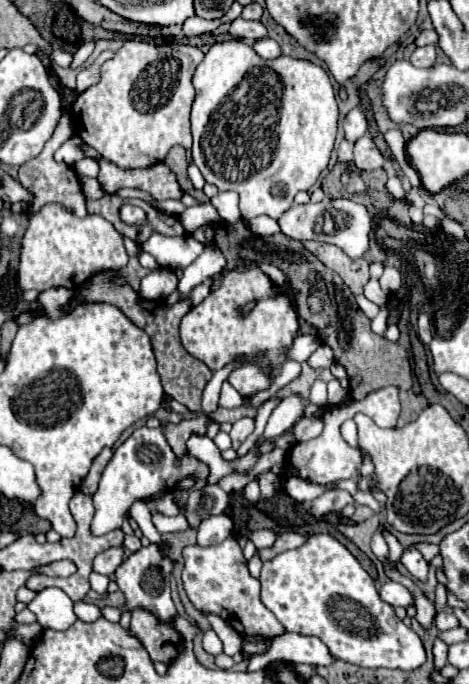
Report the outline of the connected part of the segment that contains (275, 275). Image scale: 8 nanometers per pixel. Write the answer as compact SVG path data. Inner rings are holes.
M255 262L255 264L263 271L266 272L271 278L271 280L277 285L282 286L286 283L287 278L283 271L281 271L278 267L267 264L264 262Z

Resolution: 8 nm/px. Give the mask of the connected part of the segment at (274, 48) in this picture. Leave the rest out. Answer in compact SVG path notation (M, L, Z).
M262 38L260 42L254 42L252 48L260 58L278 58L280 56L280 46L272 38Z

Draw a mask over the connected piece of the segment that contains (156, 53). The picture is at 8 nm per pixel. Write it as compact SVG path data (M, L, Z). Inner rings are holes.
M126 40L122 48L116 50L114 58L106 60L100 68L98 84L90 86L82 94L78 94L72 104L74 112L74 130L76 134L92 146L102 158L114 162L120 168L146 168L158 164L166 158L168 150L176 144L190 148L190 106L194 100L192 74L194 68L202 62L204 52L194 46L184 44L152 44L144 40Z

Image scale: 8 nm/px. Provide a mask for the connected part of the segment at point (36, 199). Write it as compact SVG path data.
M64 114L62 120L60 120L60 124L58 124L58 128L56 128L54 134L52 134L52 138L46 142L44 150L42 150L36 158L32 158L32 160L28 160L28 162L24 162L24 164L20 166L18 180L20 180L20 184L22 184L26 190L32 190L32 212L38 212L44 204L56 202L56 204L66 206L70 212L74 212L74 214L80 216L80 218L84 218L84 216L88 214L88 212L86 212L86 198L84 198L84 194L82 194L78 174L72 170L72 166L54 162L54 158L52 158L52 154L54 154L70 136L72 136L72 124L70 124L70 118Z

